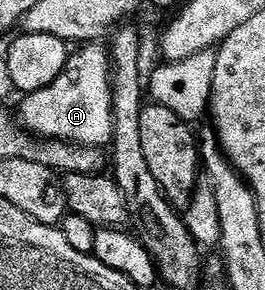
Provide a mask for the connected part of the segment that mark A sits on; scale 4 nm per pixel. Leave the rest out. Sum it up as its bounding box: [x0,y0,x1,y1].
[17,44,113,148]

